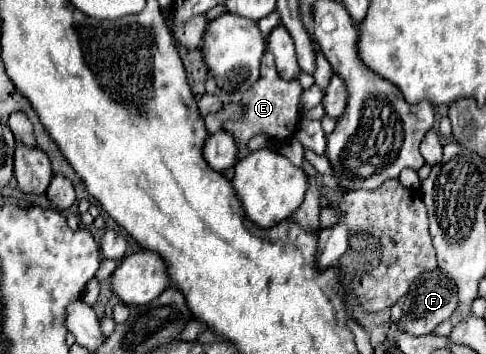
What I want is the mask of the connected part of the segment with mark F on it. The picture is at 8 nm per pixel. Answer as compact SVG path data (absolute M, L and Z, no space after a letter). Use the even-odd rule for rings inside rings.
M437 268L421 274L419 282L413 282L409 294L405 296L401 310L403 310L403 316L397 324L399 332L409 332L413 336L431 334L441 322L451 318L453 312L457 310L457 286L453 286L453 278L449 278L447 274L441 274Z

